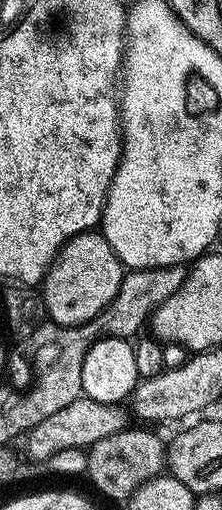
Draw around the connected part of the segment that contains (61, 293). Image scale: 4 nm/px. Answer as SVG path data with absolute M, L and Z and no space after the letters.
M90 231L75 235L57 253L43 282L48 320L54 325L85 325L115 299L126 270L104 233Z

